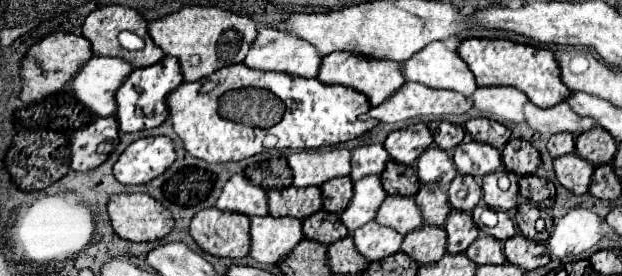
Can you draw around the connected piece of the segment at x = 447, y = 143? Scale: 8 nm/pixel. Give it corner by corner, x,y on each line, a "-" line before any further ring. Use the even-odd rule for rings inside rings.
431,122
429,124
429,130
435,138
435,144
443,150
451,150
455,148
463,136
465,136
465,130
457,124
451,124
451,122

